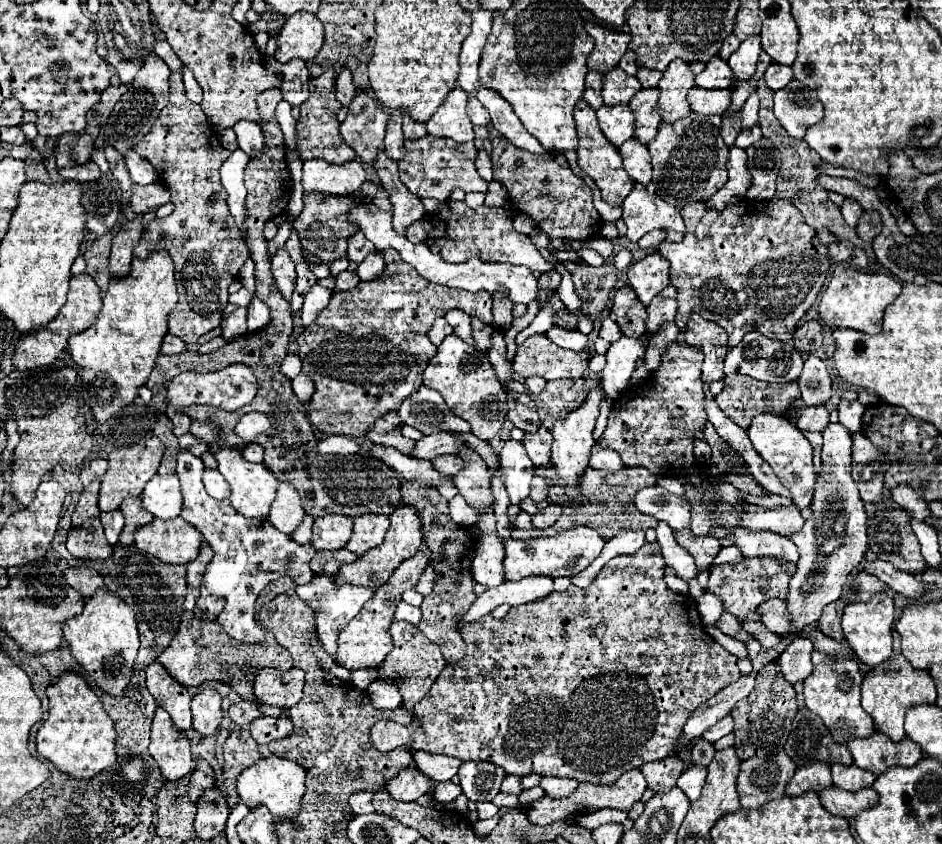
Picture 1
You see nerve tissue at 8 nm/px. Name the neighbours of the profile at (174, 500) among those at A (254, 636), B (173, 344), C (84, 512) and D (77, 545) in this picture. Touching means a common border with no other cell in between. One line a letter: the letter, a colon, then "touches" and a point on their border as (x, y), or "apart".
A: touches (181, 492)
B: apart
C: apart
D: apart

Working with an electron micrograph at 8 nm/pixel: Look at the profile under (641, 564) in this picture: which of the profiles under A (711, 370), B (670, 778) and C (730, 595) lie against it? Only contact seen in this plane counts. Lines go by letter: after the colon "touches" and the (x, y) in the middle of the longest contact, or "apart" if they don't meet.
A: apart
B: touches (657, 759)
C: apart

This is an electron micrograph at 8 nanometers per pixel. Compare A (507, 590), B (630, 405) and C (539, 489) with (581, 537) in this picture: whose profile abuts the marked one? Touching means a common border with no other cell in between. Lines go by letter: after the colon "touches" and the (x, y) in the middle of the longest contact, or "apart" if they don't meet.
A: touches (528, 576)
B: apart
C: apart

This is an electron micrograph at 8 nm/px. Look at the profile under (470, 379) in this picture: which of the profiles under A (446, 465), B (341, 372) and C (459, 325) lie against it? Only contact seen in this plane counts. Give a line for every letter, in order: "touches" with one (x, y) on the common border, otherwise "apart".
A: apart
B: touches (426, 365)
C: touches (462, 339)

